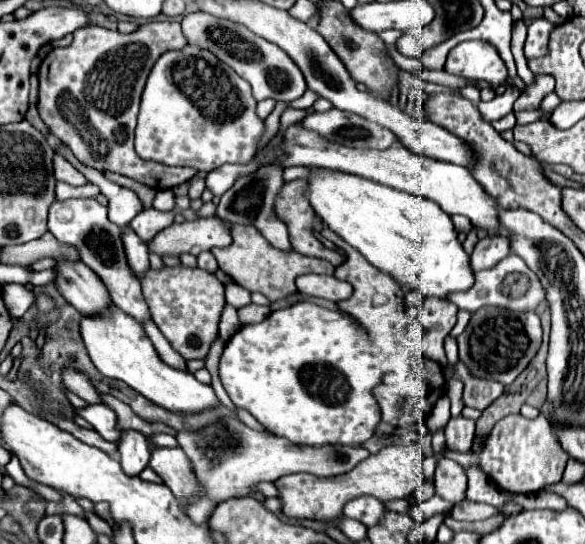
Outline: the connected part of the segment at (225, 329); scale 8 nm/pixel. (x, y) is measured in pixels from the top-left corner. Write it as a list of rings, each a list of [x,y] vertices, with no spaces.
[[[225,303],[225,309],[221,313],[221,321],[219,321],[219,333],[223,335],[225,341],[229,341],[229,337],[235,333],[235,329],[239,329],[239,319],[237,319],[237,309],[233,309],[231,305]]]

